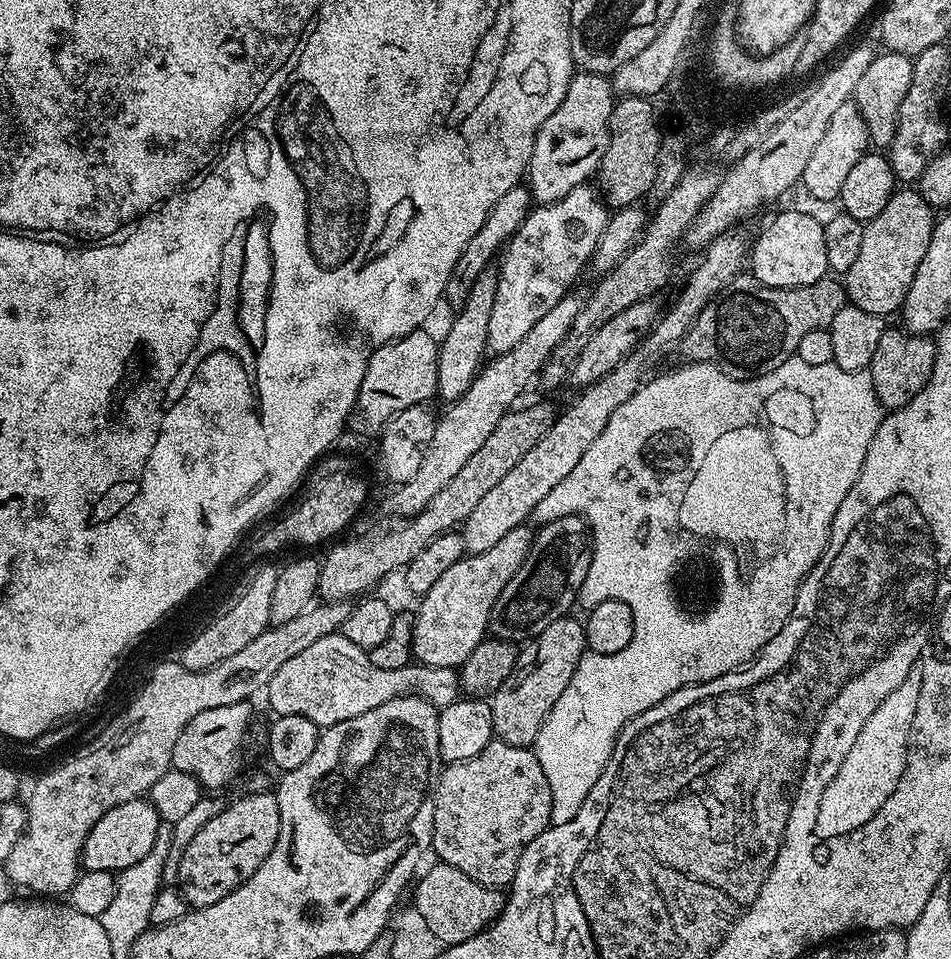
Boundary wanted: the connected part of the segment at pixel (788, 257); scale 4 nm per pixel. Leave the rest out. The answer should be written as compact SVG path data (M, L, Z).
M780 212L760 232L760 237L750 244L750 272L766 286L775 288L793 288L794 286L810 286L810 282L818 282L823 276L829 275L830 269L826 262L826 238L824 225L815 220L808 212Z

